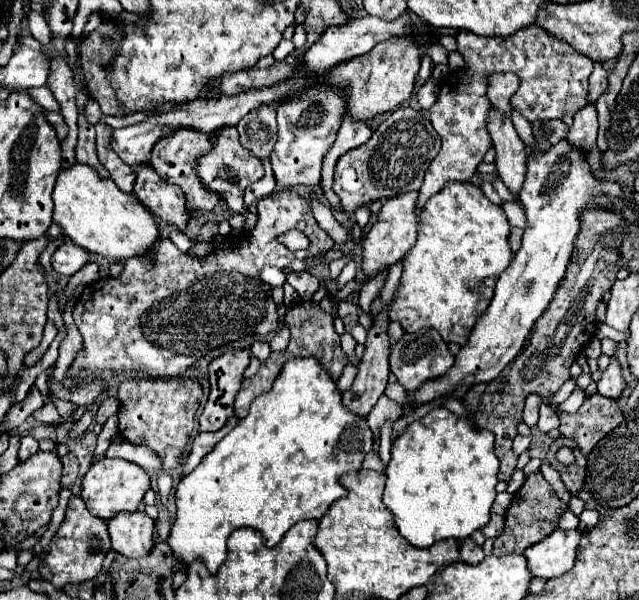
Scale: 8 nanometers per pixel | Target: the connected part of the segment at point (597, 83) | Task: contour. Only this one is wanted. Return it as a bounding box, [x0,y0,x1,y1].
[588,61,608,101]

